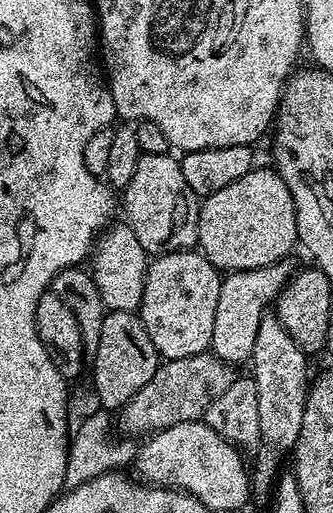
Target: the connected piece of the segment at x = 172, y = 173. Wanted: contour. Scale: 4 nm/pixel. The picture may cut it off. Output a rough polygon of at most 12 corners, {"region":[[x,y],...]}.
{"region":[[144,154],[121,193],[147,254],[198,243],[199,197],[170,154]]}

